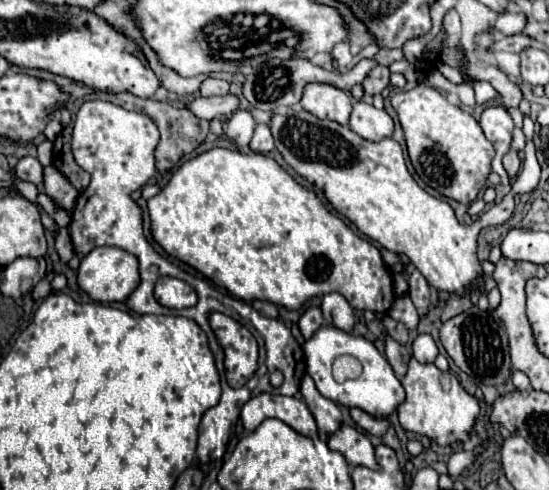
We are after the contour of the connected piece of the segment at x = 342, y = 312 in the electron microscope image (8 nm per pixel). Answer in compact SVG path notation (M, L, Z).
M338 292L324 294L320 308L322 308L326 324L336 326L336 328L346 330L346 332L352 330L352 326L354 326L354 312L352 312L348 300L342 294L338 294Z

